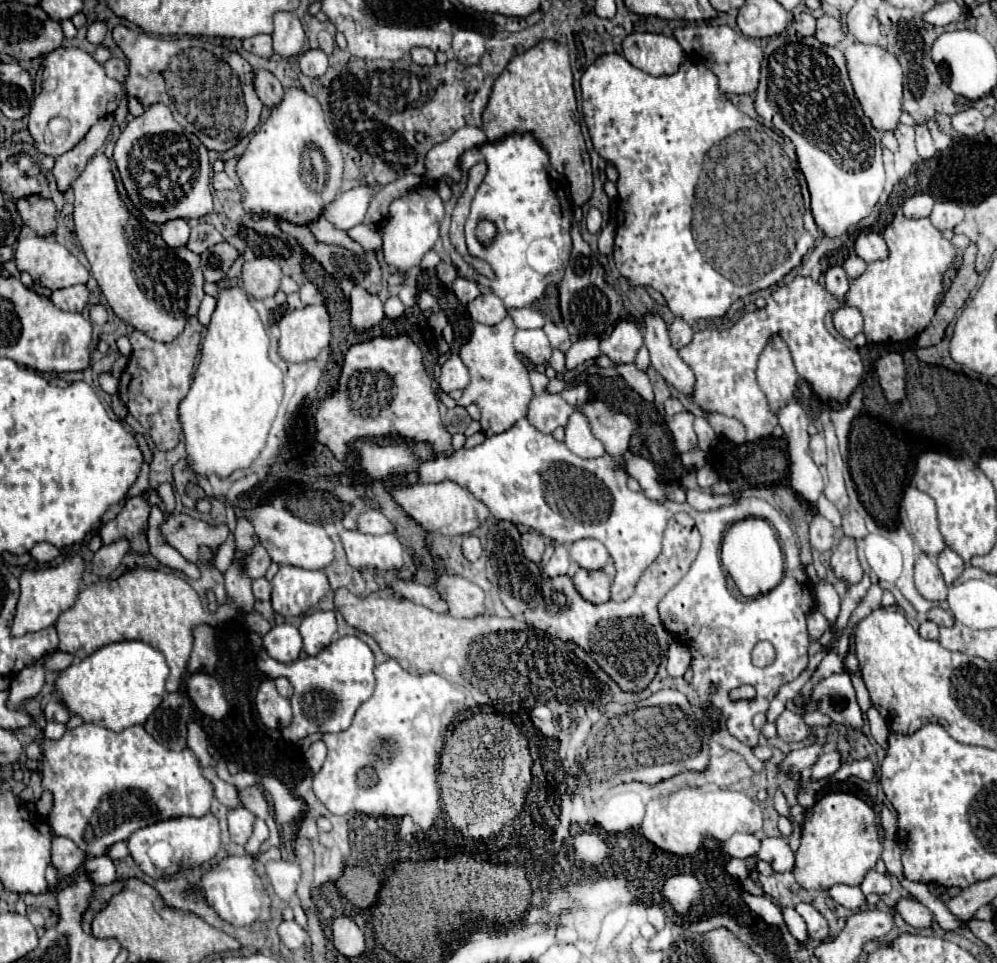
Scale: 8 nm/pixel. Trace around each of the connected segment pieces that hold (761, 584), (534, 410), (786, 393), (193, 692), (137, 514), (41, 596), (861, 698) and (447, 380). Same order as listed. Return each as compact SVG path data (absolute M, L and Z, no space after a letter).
M743 518L733 522L721 544L721 564L735 580L743 596L767 594L783 578L783 552L773 526L763 518Z
M529 372L531 386L535 388L535 398L529 404L527 420L531 426L535 426L543 434L551 434L557 426L565 426L567 418L575 412L573 406L569 406L559 394L547 394L547 376L539 372Z
M775 336L759 356L757 382L765 392L769 410L773 414L777 414L785 404L795 400L797 372L789 348L779 336Z
M203 671L193 673L187 677L185 688L199 712L215 720L221 720L227 714L225 692L214 676Z
M133 496L125 502L123 510L117 514L115 520L105 524L99 532L101 542L113 544L119 538L129 540L129 550L135 554L147 554L147 518L149 518L149 504L143 496Z
M81 558L65 560L63 564L55 568L43 568L43 570L25 570L19 578L21 584L21 596L17 602L15 620L11 626L11 636L23 636L29 632L37 632L43 628L49 628L55 624L57 616L71 608L79 594L81 586L81 574L83 574L85 562Z
M845 668L844 673L849 674L849 676L853 682L855 691L856 691L857 702L858 702L861 710L863 712L866 712L872 706L872 701L870 699L869 692L868 692L862 678L853 676L849 672L849 670L847 670L847 668Z
M451 356L441 368L441 380L439 380L441 390L443 392L451 392L457 388L463 390L467 384L469 384L467 366L461 362L459 356Z

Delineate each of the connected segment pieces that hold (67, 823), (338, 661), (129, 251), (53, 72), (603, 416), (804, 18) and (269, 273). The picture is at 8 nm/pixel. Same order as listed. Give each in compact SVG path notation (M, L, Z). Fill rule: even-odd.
M81 724L65 732L61 740L45 740L43 788L53 792L53 808L47 814L51 838L71 838L91 858L101 856L103 848L127 840L135 830L171 818L201 818L209 812L213 800L213 786L203 778L197 758L191 750L171 752L155 744L143 726L129 726L123 732L113 732L99 724Z
M357 636L335 638L327 648L323 648L317 656L305 656L295 660L293 664L281 664L267 656L265 650L257 656L257 666L267 676L285 676L295 694L291 698L293 720L289 728L283 730L283 738L289 742L299 742L301 738L315 732L341 732L347 730L357 708L371 698L375 688L375 656L369 646Z
M97 152L81 176L73 184L75 202L73 202L73 222L77 240L83 246L83 252L91 264L91 272L99 282L101 292L105 294L113 312L125 320L129 326L141 330L149 338L157 342L171 342L185 326L187 318L197 314L197 308L203 298L203 274L199 270L199 256L189 248L179 248L179 252L171 252L163 238L145 228L139 220L135 220L127 208L123 208L115 178L111 174L109 158L103 152Z
M57 48L49 52L37 80L41 90L35 94L31 106L29 134L39 152L55 158L77 146L97 120L111 116L123 98L123 86L109 78L103 66L79 48Z
M589 400L581 408L581 412L589 420L593 436L603 442L605 452L615 456L615 460L619 460L623 464L621 454L627 450L631 430L633 430L631 420L621 412L613 412L601 400Z
M801 12L795 16L793 26L803 34L803 36L813 36L815 34L815 18L809 12Z
M255 258L251 262L245 262L241 272L243 288L255 300L275 296L275 292L279 290L281 276L281 268L271 258Z

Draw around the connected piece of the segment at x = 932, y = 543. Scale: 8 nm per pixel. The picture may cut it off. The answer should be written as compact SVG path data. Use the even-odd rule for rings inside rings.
M911 486L903 496L903 510L921 552L925 552L929 558L937 558L945 548L945 540L939 532L935 502L931 500L931 496Z

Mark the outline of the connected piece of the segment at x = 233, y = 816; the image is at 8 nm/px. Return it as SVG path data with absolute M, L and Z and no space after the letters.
M233 808L227 814L227 824L229 824L229 836L233 842L245 846L245 842L251 836L251 824L253 824L253 812L247 808Z

